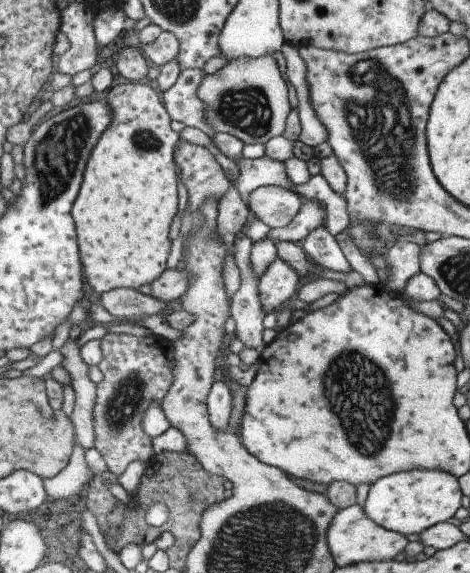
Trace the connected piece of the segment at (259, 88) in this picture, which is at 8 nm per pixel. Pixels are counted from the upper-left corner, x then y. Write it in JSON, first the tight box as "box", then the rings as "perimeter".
{"box":[197,55,293,144],"perimeter":[[[274,55],[245,56],[229,61],[219,72],[207,75],[197,96],[209,106],[205,110],[205,118],[217,133],[233,134],[245,144],[267,144],[283,135],[293,110],[289,83]]]}

